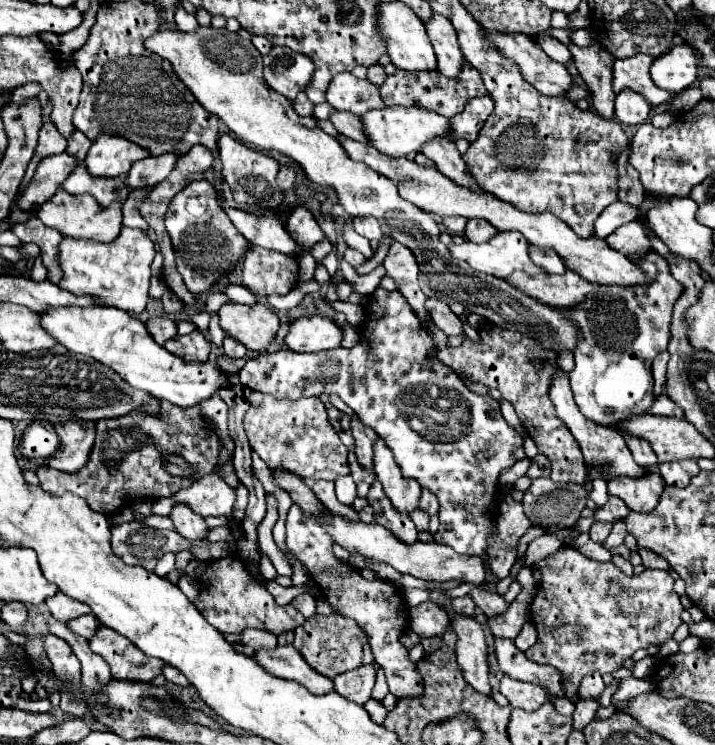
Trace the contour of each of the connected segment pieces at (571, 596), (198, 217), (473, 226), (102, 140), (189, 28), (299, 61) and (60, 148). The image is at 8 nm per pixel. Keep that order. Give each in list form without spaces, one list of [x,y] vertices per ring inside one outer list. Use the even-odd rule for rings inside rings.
[[[562,546],[558,552],[534,564],[534,568],[542,574],[536,596],[530,604],[530,620],[538,630],[538,642],[526,650],[526,656],[538,664],[554,664],[554,668],[562,668],[574,684],[580,684],[586,672],[604,674],[618,670],[638,648],[662,645],[682,624],[680,614],[684,608],[680,596],[674,592],[674,578],[664,570],[644,570],[644,574],[638,576],[624,576],[614,564],[590,560],[572,546]]]
[[[206,180],[192,182],[182,192],[178,192],[166,212],[166,230],[172,238],[178,272],[182,274],[188,290],[196,296],[212,288],[216,284],[216,278],[228,276],[228,272],[238,266],[248,248],[246,238],[234,228],[226,212],[218,208],[214,186]]]
[[[470,220],[464,230],[464,234],[470,242],[486,242],[490,236],[494,236],[494,232],[496,232],[496,228],[492,224],[488,224],[486,220]]]
[[[98,136],[84,160],[86,168],[94,176],[120,176],[130,170],[136,160],[148,158],[148,150],[118,136]]]
[[[178,2],[178,6],[176,6],[174,20],[176,20],[176,26],[178,26],[180,30],[184,30],[184,32],[194,32],[194,30],[198,28],[198,22],[196,22],[194,14],[188,14],[188,12],[182,8],[180,2]]]
[[[274,46],[270,54],[264,58],[266,84],[274,92],[290,100],[294,100],[294,96],[304,90],[304,86],[310,82],[312,72],[314,72],[312,60],[298,52],[290,52],[290,48]]]
[[[46,122],[40,132],[38,132],[38,146],[36,146],[36,156],[46,158],[46,156],[54,156],[54,154],[62,154],[66,150],[66,140],[62,140],[62,136],[58,136],[58,130],[54,128],[54,124]]]

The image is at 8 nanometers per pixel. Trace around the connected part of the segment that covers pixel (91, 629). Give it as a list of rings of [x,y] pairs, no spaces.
[[[86,614],[86,616],[80,616],[78,620],[70,620],[68,628],[90,640],[96,634],[96,630],[100,628],[100,624],[98,624],[98,618],[94,614]]]

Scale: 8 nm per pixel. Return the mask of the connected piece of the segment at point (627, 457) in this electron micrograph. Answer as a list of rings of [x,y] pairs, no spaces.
[[[558,370],[556,376],[554,376],[554,382],[552,382],[552,388],[550,388],[550,398],[556,406],[556,414],[558,418],[570,428],[570,432],[574,434],[574,438],[578,440],[580,448],[582,448],[582,454],[584,454],[584,464],[588,468],[588,474],[590,478],[602,478],[602,480],[612,480],[614,476],[632,476],[632,478],[640,478],[648,472],[646,466],[638,466],[622,438],[622,434],[612,428],[612,426],[602,426],[602,424],[594,424],[592,420],[588,420],[576,406],[574,402],[574,396],[572,396],[572,390],[570,390],[570,382],[568,382],[568,376]]]

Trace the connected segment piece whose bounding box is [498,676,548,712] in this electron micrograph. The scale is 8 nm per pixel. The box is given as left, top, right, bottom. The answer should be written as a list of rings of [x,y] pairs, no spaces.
[[[504,676],[500,680],[500,688],[498,688],[510,702],[510,706],[514,708],[522,708],[526,712],[534,712],[538,710],[546,700],[546,692],[542,692],[542,688],[534,688],[534,684],[522,684],[522,682],[514,682],[508,676]]]

